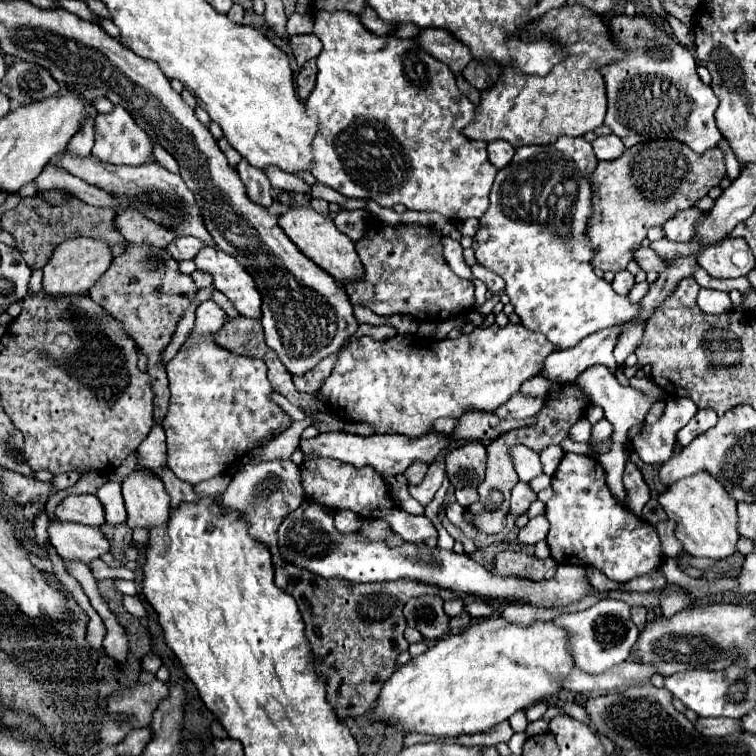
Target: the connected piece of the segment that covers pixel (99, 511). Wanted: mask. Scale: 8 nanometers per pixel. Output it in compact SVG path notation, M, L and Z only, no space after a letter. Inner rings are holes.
M83 494L83 496L67 496L57 506L57 518L69 520L85 526L101 526L105 522L105 510L97 496Z

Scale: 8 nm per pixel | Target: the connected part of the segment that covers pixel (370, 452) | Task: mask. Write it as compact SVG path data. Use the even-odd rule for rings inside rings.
M335 432L335 434L319 434L317 438L311 440L301 440L301 450L303 454L315 454L315 456L325 456L325 458L335 458L347 464L353 464L355 468L371 466L375 468L381 476L397 476L403 474L413 462L425 462L431 464L441 450L449 448L449 440L445 434L425 434L421 438L409 440L407 436L387 436L387 434L373 434L373 436L357 436L357 434L345 434L345 432Z

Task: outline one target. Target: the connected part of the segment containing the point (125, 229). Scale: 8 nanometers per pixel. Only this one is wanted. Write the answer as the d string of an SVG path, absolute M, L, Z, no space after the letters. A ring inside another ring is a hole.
M121 212L115 216L115 228L123 234L129 244L149 244L155 248L163 248L175 234L167 232L167 228L159 228L159 224L139 216L139 212Z

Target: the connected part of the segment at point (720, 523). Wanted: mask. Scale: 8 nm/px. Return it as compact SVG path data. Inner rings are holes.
M697 472L695 476L675 482L659 496L659 504L663 506L667 518L675 522L675 536L683 544L683 552L687 552L689 556L721 560L737 550L737 502L713 476Z

